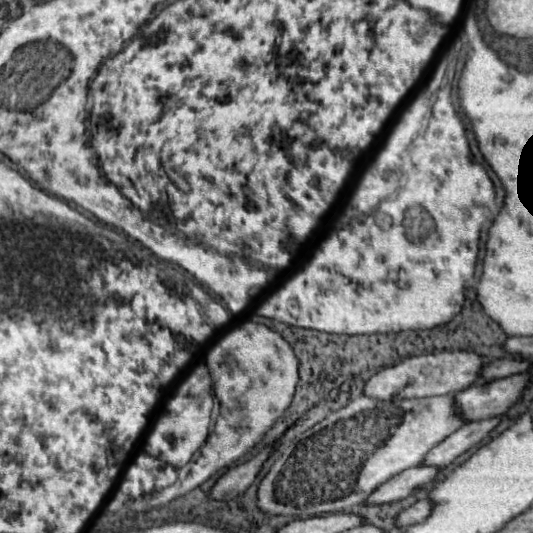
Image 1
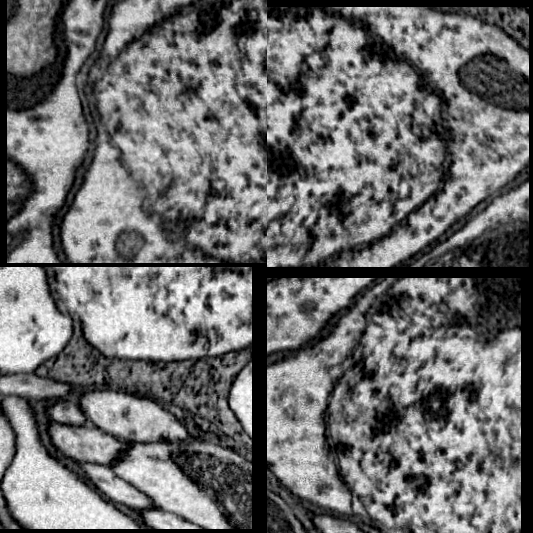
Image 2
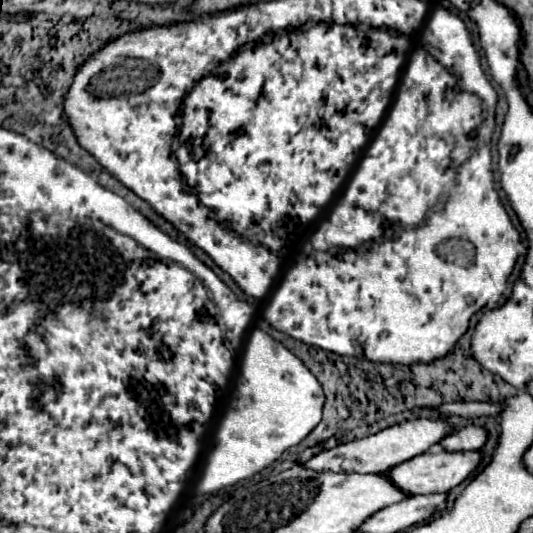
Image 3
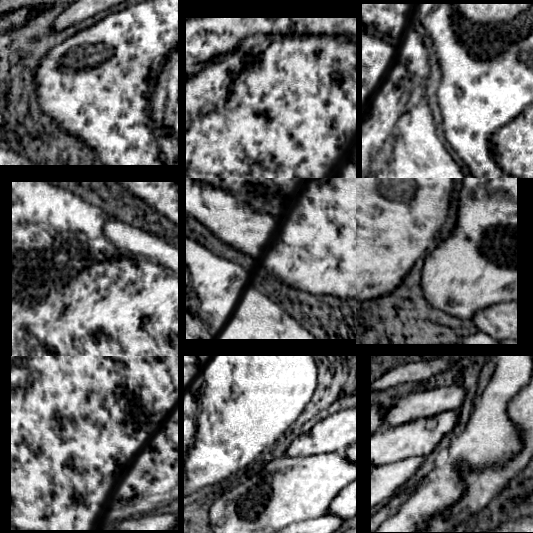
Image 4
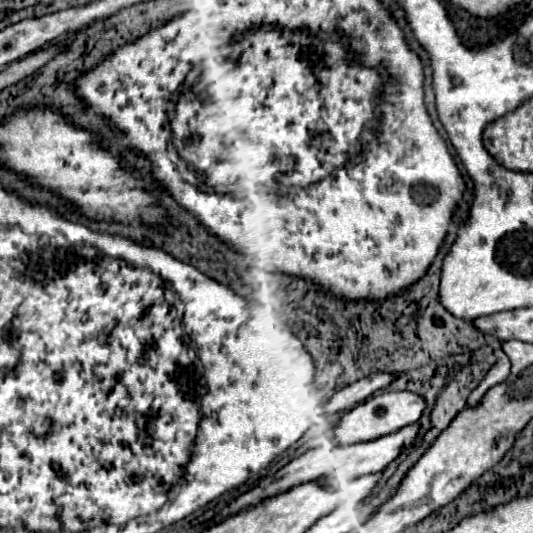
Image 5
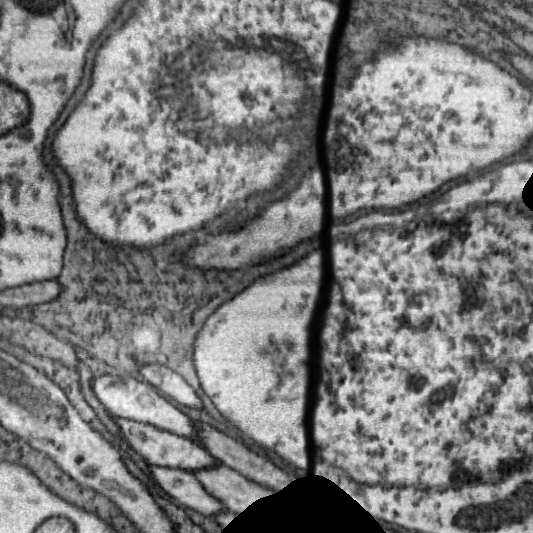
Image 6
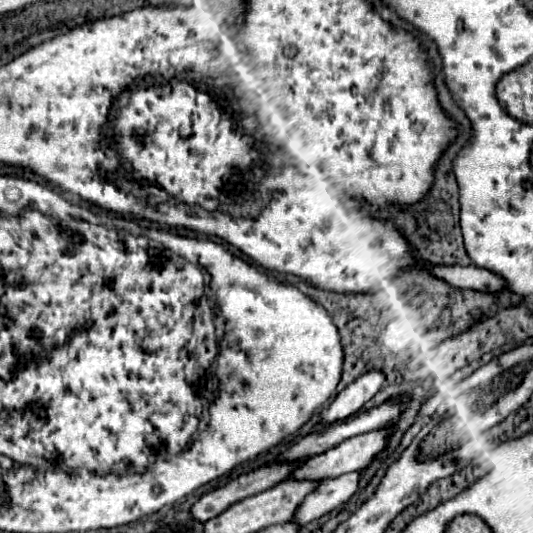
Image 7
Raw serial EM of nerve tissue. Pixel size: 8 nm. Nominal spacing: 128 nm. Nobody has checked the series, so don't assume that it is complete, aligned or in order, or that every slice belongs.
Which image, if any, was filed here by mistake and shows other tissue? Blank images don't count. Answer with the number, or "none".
none

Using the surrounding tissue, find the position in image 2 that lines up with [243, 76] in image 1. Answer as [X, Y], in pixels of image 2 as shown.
[309, 92]

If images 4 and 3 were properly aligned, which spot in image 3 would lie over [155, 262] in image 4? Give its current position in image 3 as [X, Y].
[184, 272]

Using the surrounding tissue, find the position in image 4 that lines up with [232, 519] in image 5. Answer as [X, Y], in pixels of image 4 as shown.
[226, 508]

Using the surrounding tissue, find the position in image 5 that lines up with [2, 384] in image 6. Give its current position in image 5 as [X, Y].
[498, 412]

